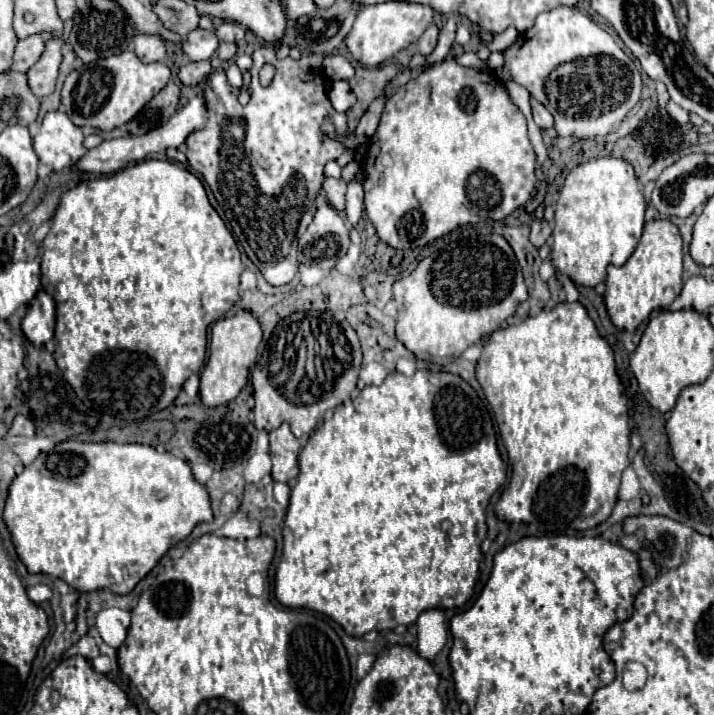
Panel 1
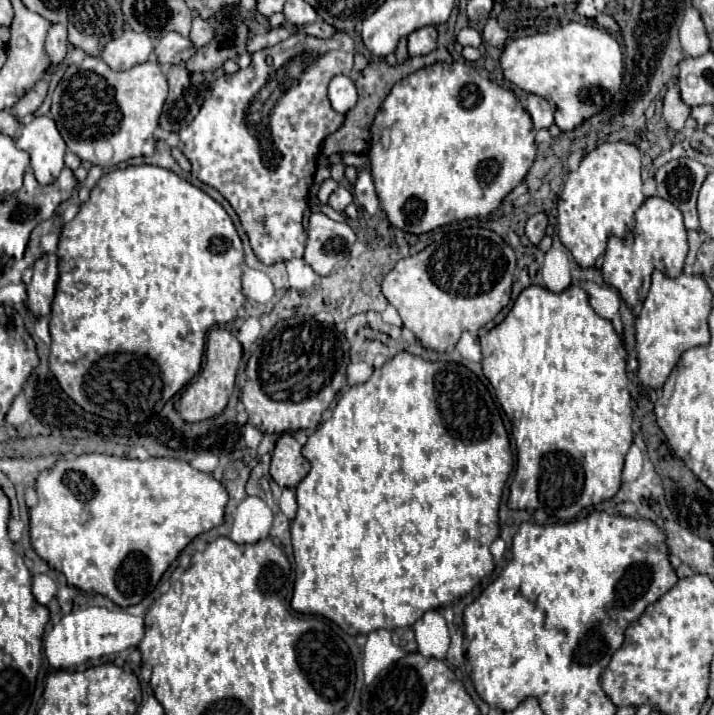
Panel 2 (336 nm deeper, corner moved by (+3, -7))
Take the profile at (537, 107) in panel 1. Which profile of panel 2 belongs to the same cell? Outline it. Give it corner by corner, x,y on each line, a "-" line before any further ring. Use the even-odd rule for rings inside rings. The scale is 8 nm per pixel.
529,95
527,111
535,123
535,129
543,129
543,127
553,125
553,107
547,103
547,99
543,99
539,95

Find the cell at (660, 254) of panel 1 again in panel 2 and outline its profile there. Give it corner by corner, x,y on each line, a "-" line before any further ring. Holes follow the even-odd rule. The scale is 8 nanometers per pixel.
647,197
645,203
635,213
635,227
627,233
625,239
615,235
607,241
605,261
603,261
603,279
607,285
617,287
619,295
629,307
641,303
649,291
649,281
653,269
661,269
669,277
683,273
683,263
687,257
687,229
683,225
681,211
661,197

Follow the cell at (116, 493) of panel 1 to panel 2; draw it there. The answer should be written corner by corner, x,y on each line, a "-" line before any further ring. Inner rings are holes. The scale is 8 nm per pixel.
99,453
81,455
77,459
59,459
53,469
47,469
47,471
43,471
37,477
37,495
39,495
39,503
37,503
37,507
33,507
29,511
31,545
33,545
33,549
53,569
65,573
69,585
73,585
77,589
83,589
83,591
101,593
101,595
109,597
119,607
129,607
129,605
141,603
145,599
145,595
149,595
157,587
161,575
169,569
169,565
177,559
177,555
197,535
201,535
205,531
211,531
213,527
217,527
217,525
223,523
223,519
225,519
225,505
229,501
227,489
211,473
197,471
197,469
193,469
185,461
175,461
175,459
145,459
145,461
137,461
137,459
129,459
129,457
113,457
113,455
99,455

